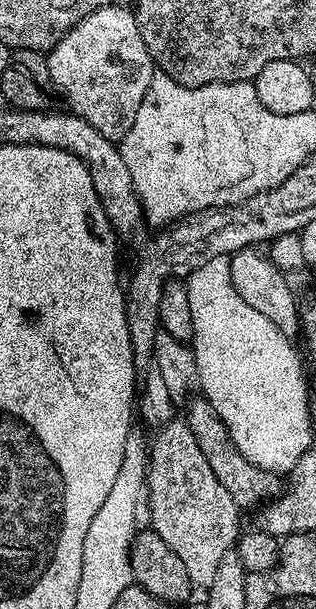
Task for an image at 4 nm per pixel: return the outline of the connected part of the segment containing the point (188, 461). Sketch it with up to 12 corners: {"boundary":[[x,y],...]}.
{"boundary":[[187,421],[151,439],[146,510],[193,587],[242,533]]}

